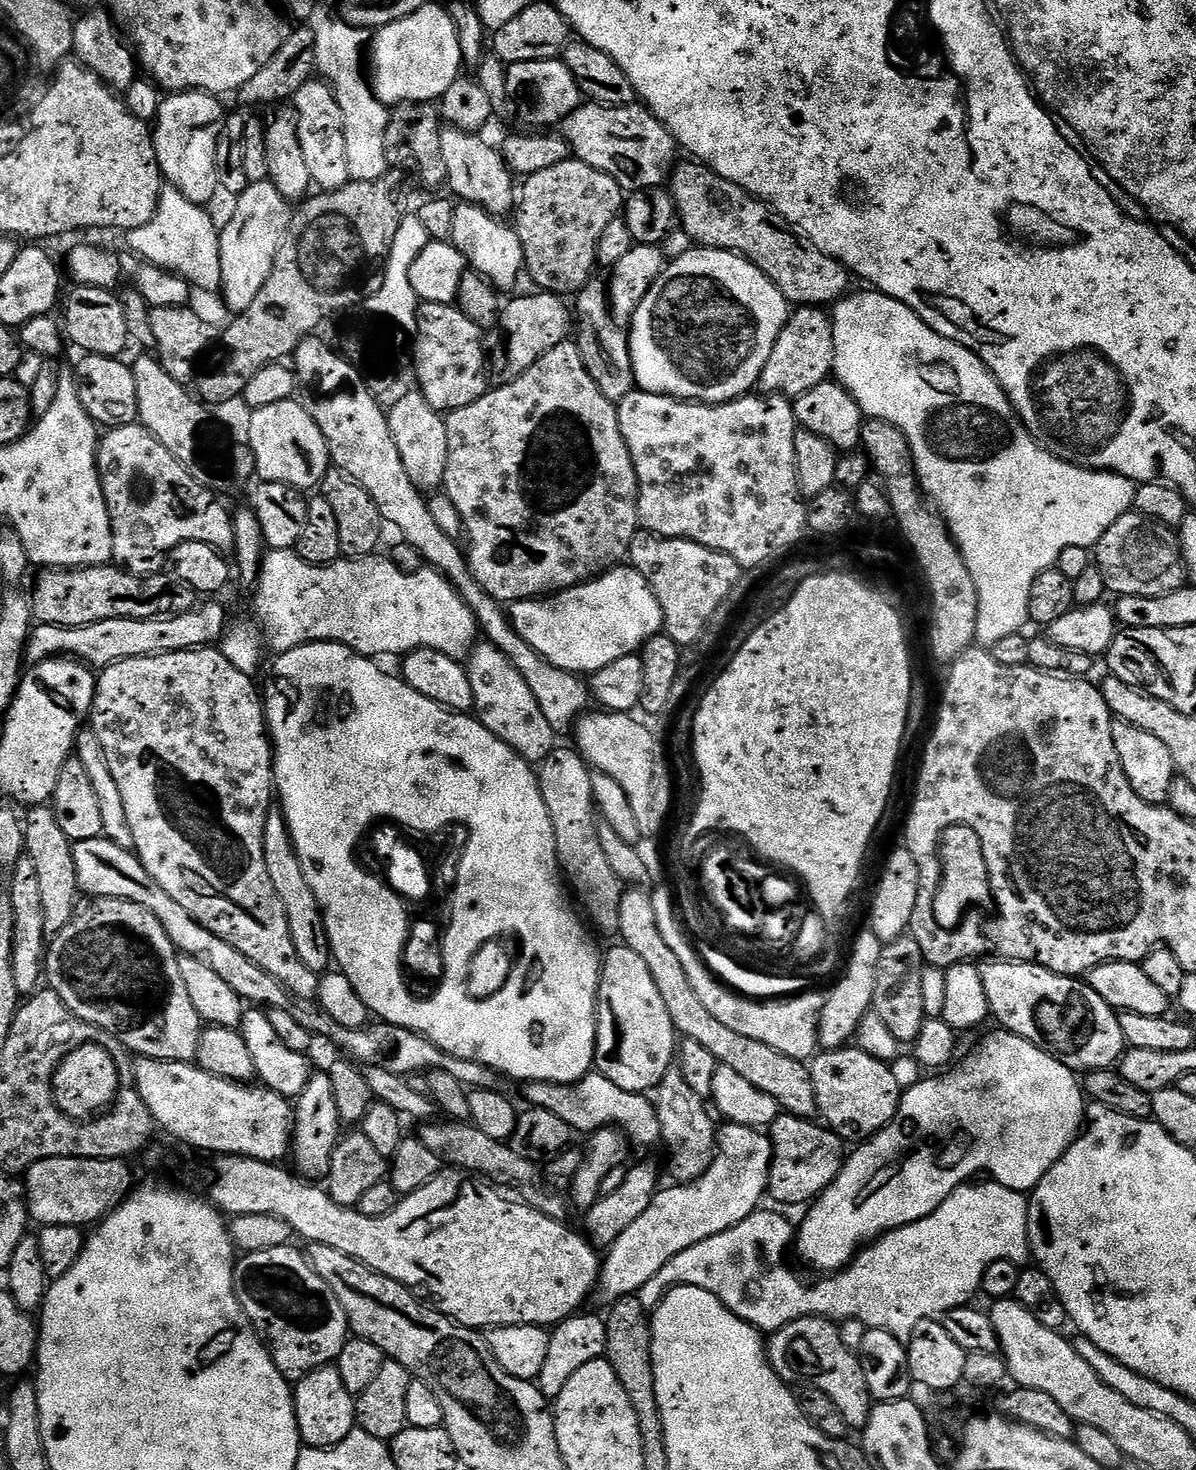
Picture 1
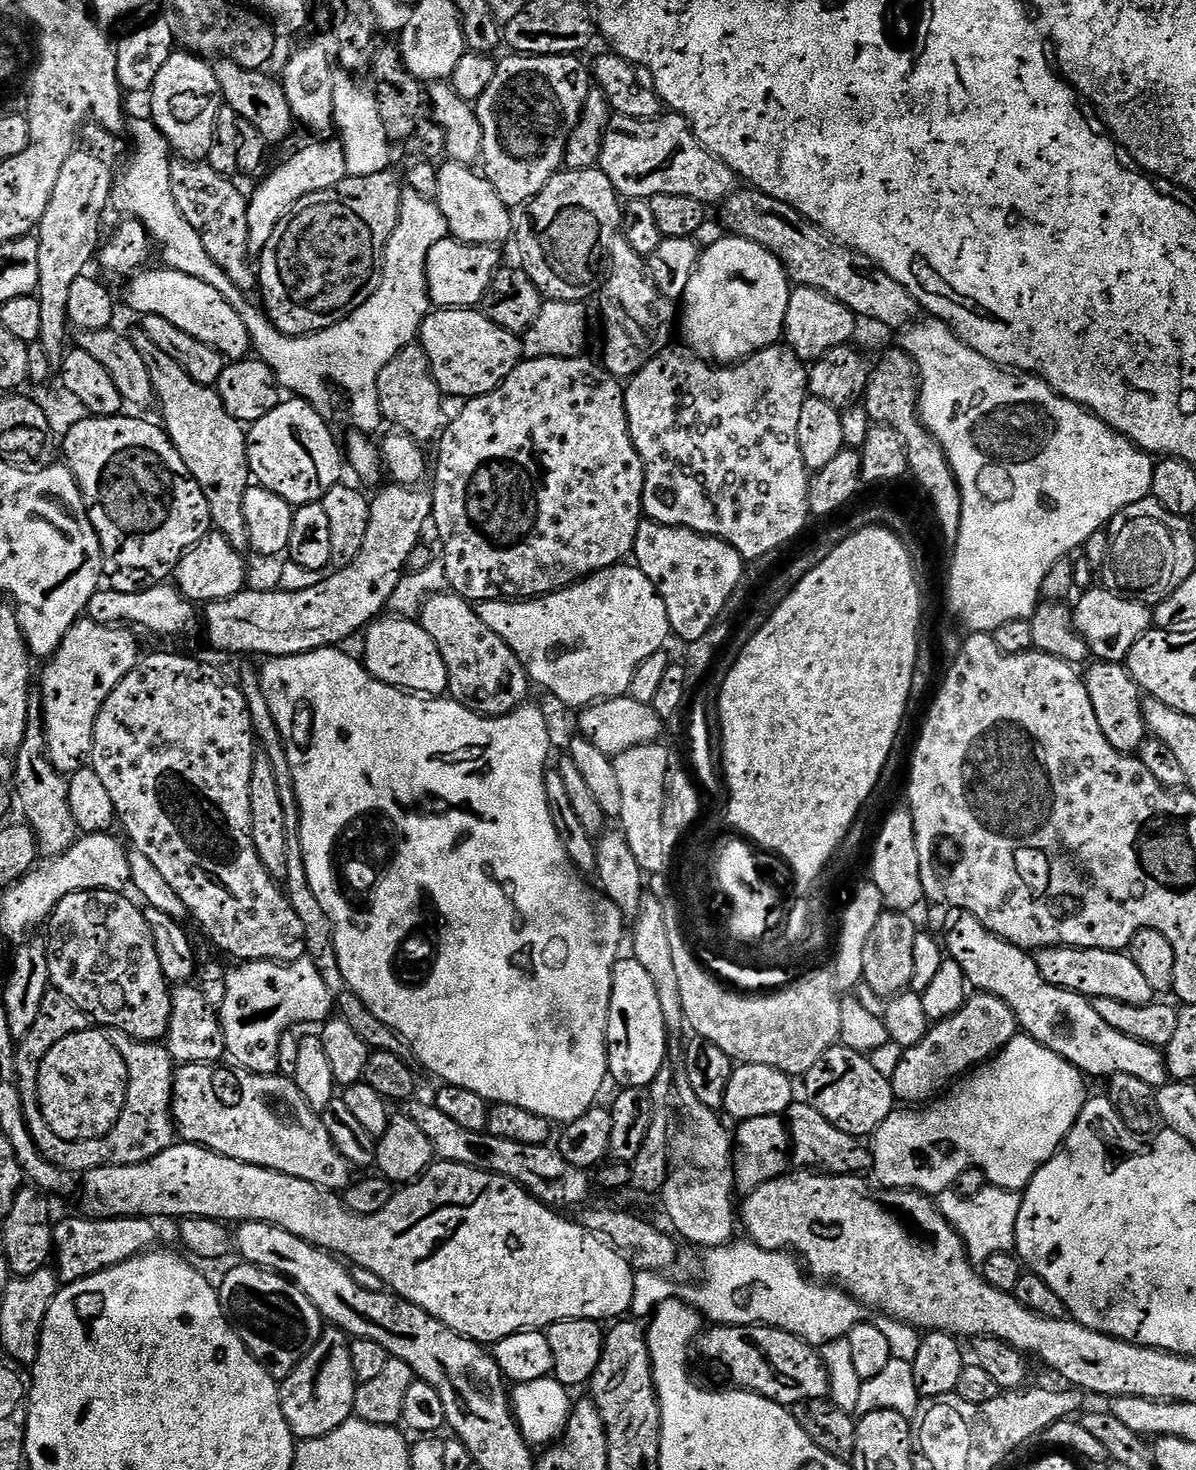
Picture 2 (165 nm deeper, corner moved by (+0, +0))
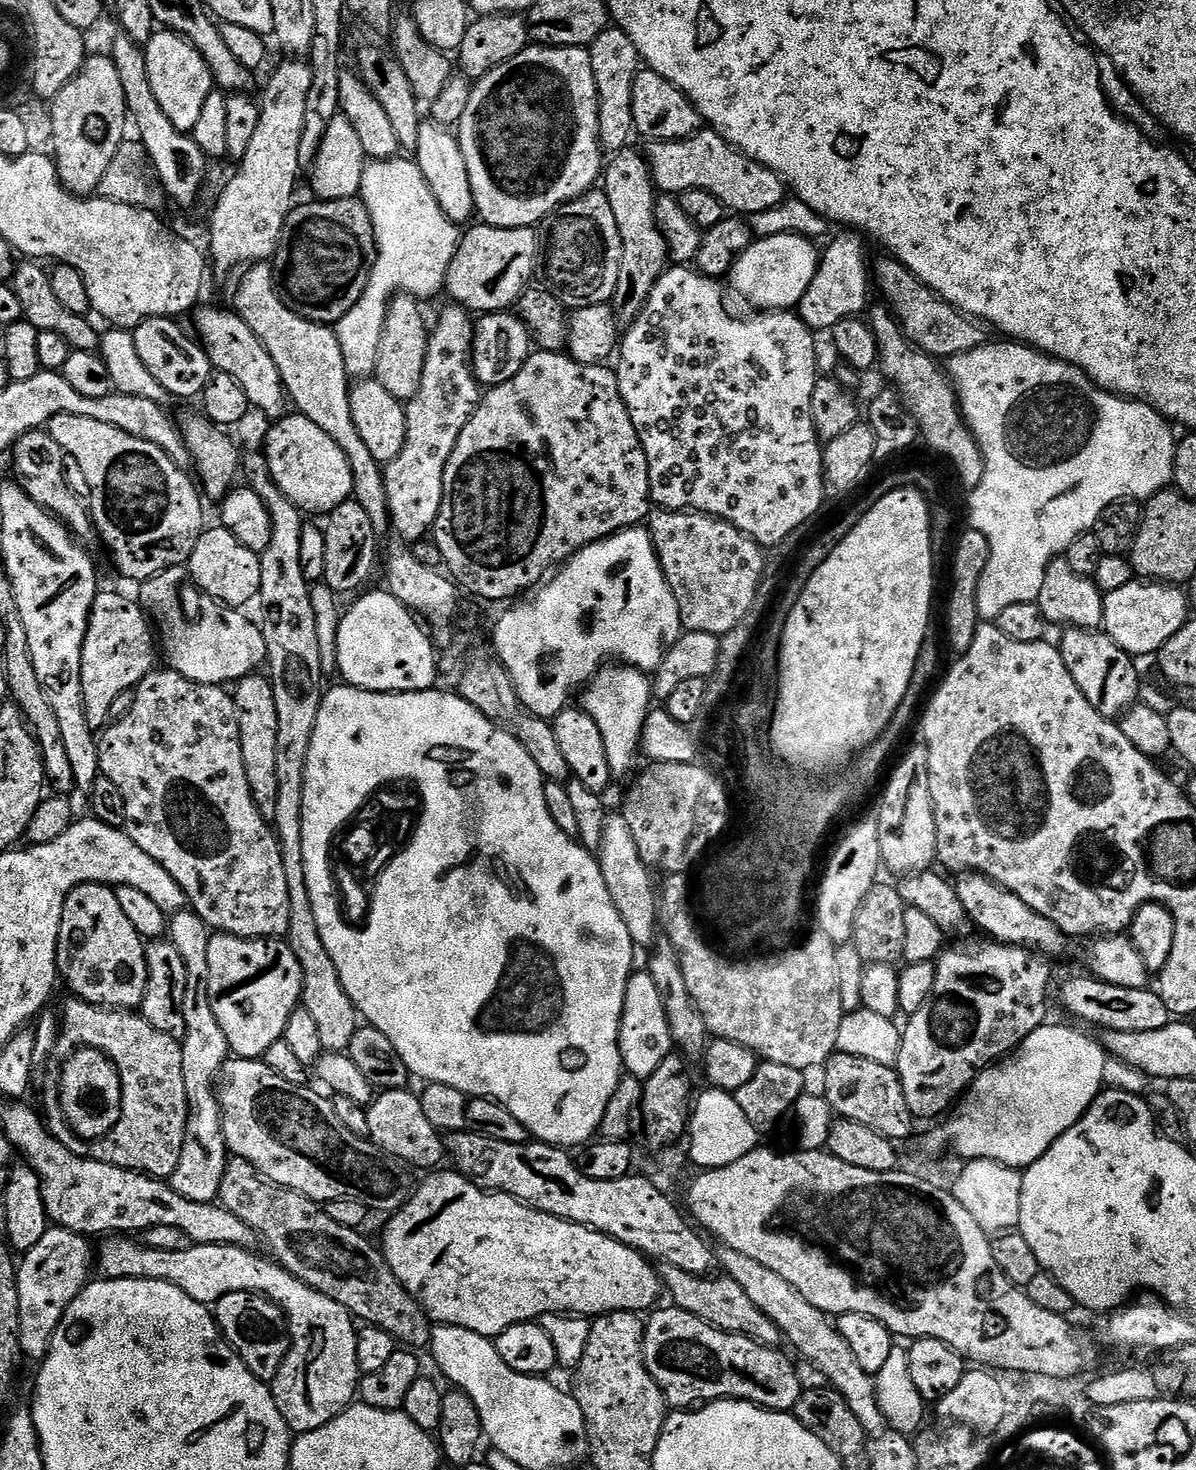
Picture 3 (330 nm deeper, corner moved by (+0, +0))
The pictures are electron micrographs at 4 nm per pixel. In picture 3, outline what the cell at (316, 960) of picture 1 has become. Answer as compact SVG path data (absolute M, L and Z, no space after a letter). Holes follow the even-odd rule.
M264 674L244 676L235 685L234 699L238 710L242 762L246 770L246 782L250 782L250 794L263 814L271 822L274 806L278 802L278 773L276 773L276 739L278 739L278 710L274 707L272 682Z

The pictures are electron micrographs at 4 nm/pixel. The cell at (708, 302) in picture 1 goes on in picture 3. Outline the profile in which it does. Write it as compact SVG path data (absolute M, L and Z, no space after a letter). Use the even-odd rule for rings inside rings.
M778 234L774 238L753 239L751 246L736 259L730 273L732 288L741 292L756 310L792 310L797 307L806 292L806 286L810 284L816 273L816 267L820 265L821 253L816 252L817 245L804 236L794 234Z

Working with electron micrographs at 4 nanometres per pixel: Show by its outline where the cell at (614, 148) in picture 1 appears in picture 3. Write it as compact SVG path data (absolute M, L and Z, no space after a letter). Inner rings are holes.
M701 130L681 140L658 140L647 147L648 169L652 172L653 185L661 193L706 190L714 194L729 213L744 218L768 210L770 206L778 206L786 198L784 182L774 170L750 159L745 152L739 152L711 130Z

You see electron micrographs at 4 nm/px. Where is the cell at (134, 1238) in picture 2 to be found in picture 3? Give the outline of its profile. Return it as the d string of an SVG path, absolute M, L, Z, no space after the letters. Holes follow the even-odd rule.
M112 1234L101 1239L98 1244L99 1275L105 1280L161 1280L178 1286L190 1298L200 1304L215 1306L226 1294L231 1292L253 1292L255 1296L265 1296L272 1300L284 1312L288 1319L290 1347L276 1379L271 1381L272 1397L276 1399L282 1418L286 1418L293 1433L309 1432L326 1426L326 1422L334 1422L338 1414L345 1412L357 1399L358 1381L362 1375L358 1366L358 1350L356 1349L357 1325L352 1313L347 1312L334 1298L326 1298L318 1290L303 1284L298 1277L290 1274L277 1264L275 1259L267 1255L259 1256L259 1251L239 1248L238 1246L210 1246L209 1244L193 1244L186 1250L154 1250L128 1234Z

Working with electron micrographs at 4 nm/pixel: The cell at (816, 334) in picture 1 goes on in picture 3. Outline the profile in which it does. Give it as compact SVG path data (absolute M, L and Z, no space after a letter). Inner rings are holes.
M856 230L841 232L844 232L841 236L831 237L832 245L828 249L823 249L820 265L816 267L814 278L806 286L806 292L802 294L798 305L800 320L813 330L830 330L846 318L859 317L869 307L870 270L866 264L864 266L865 237Z

